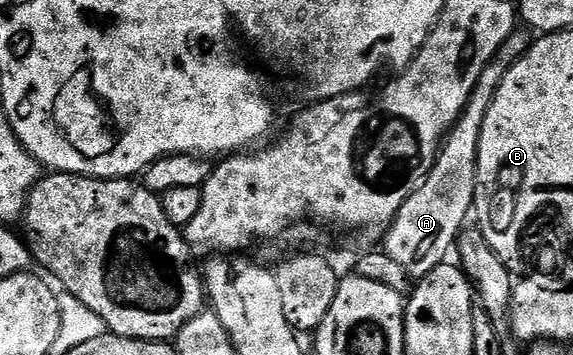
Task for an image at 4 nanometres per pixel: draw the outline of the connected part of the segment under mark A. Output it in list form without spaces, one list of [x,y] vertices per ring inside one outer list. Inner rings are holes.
[[[515,31],[502,44],[502,50],[484,67],[476,87],[468,99],[466,109],[458,116],[458,121],[449,129],[442,141],[438,154],[434,157],[432,171],[428,179],[408,195],[404,207],[390,222],[386,233],[384,251],[400,263],[412,279],[421,279],[447,260],[455,248],[458,234],[462,232],[474,208],[476,195],[476,167],[478,166],[478,144],[480,131],[484,127],[484,115],[492,107],[492,99],[508,71],[525,55],[528,40],[521,31]]]

